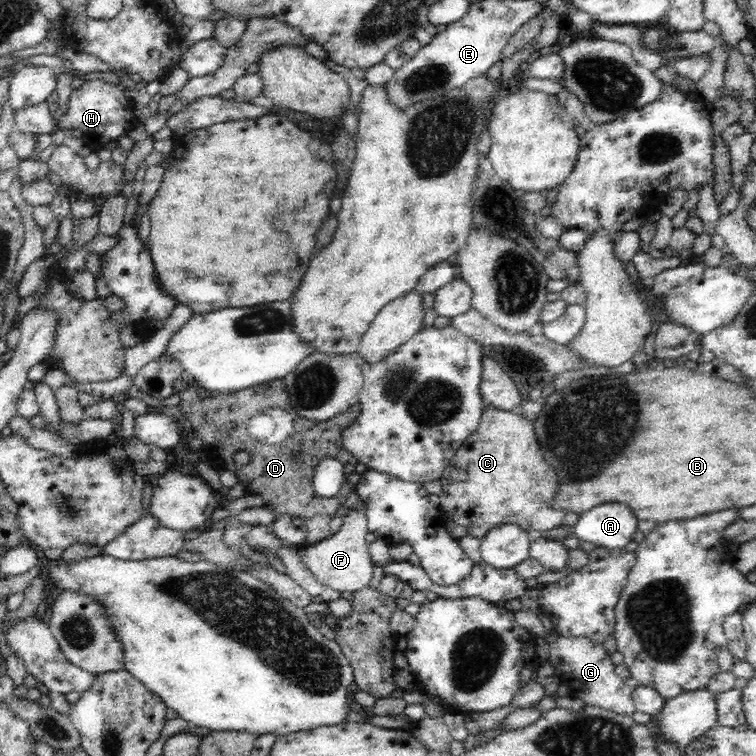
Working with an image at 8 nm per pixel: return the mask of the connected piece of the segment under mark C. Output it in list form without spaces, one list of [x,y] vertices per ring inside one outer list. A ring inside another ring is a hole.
[[[493,406],[485,407],[478,428],[455,452],[450,467],[439,481],[442,484],[442,493],[439,495],[441,509],[468,517],[472,525],[481,526],[487,532],[494,527],[514,523],[527,533],[542,533],[551,530],[551,527],[558,527],[565,518],[565,512],[550,508],[559,484],[557,473],[544,460],[544,452],[536,440],[534,421],[526,419],[519,411],[506,412]]]

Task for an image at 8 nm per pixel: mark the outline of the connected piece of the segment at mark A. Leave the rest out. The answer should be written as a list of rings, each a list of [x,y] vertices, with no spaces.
[[[600,504],[580,516],[575,524],[575,536],[582,542],[604,547],[608,551],[625,548],[638,528],[637,517],[624,504]]]

